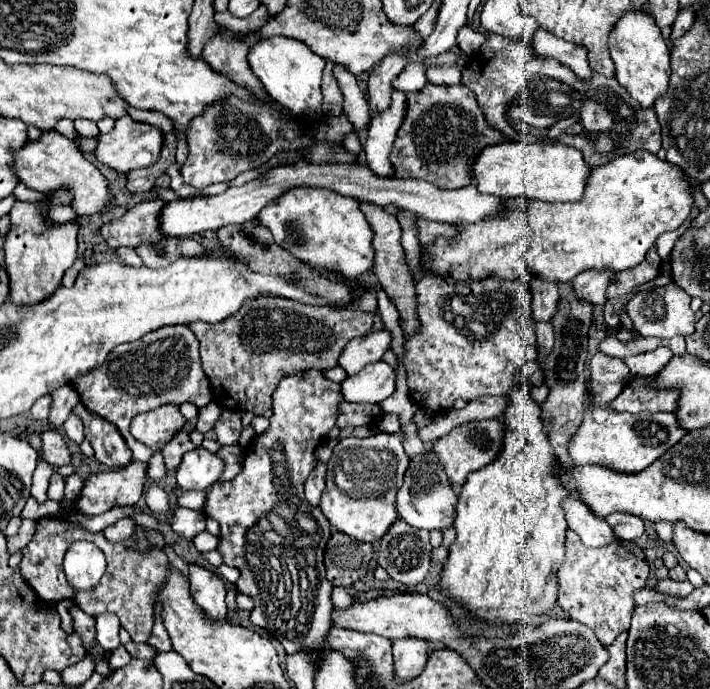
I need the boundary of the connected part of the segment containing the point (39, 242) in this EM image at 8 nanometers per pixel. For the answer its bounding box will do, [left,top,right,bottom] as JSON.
[5,192,79,304]

